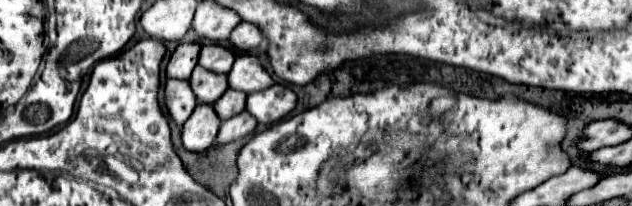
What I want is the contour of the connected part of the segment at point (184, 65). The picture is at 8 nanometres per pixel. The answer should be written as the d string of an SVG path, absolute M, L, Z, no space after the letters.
M180 43L170 57L166 75L174 77L174 79L190 79L192 69L196 67L200 49L202 49L200 43Z

